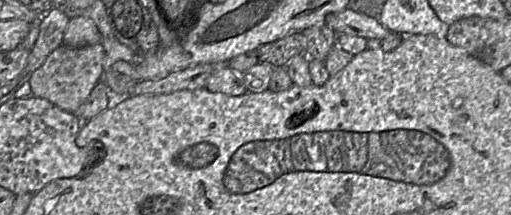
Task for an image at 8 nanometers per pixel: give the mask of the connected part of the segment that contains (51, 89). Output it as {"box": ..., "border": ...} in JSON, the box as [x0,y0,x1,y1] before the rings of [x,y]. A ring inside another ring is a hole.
{"box":[29,43,104,113],"border":[[[101,43],[84,47],[60,45],[29,78],[32,95],[44,98],[60,109],[74,113],[88,98],[103,73],[104,47]]]}

